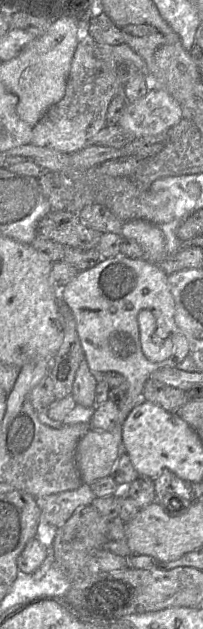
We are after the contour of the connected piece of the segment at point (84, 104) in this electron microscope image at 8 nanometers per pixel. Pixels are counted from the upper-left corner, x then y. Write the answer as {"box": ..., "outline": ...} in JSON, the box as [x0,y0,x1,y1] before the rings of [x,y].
{"box":[30,37,120,154],"outline":[[[89,37],[81,38],[72,58],[65,95],[58,103],[51,106],[33,127],[30,144],[66,154],[73,154],[95,145],[95,136],[107,126],[107,110],[113,97],[120,93],[120,83],[108,66],[94,57],[94,43],[98,42]]]}

